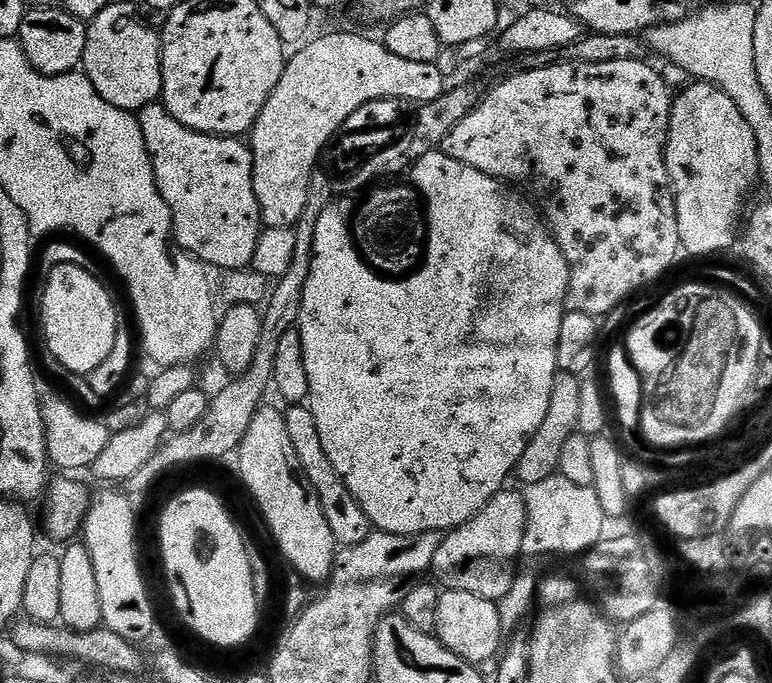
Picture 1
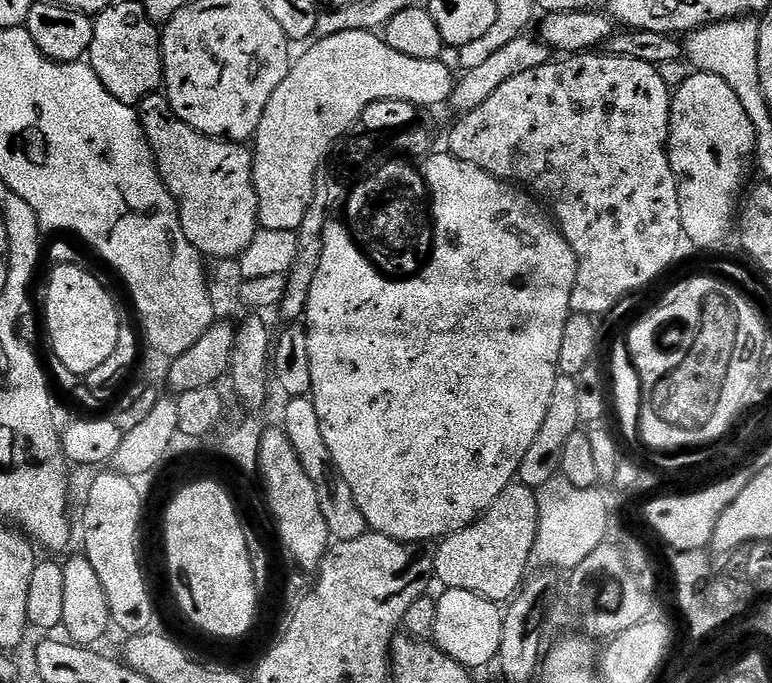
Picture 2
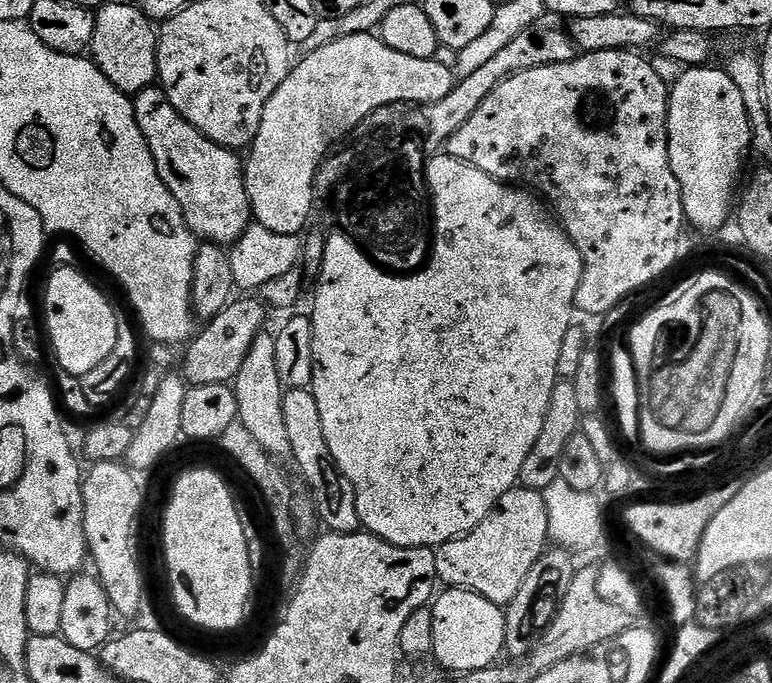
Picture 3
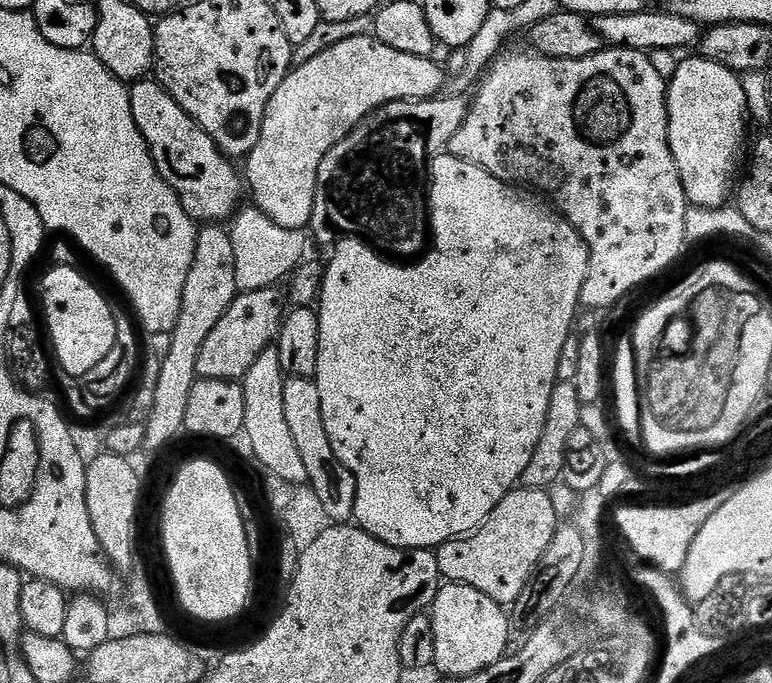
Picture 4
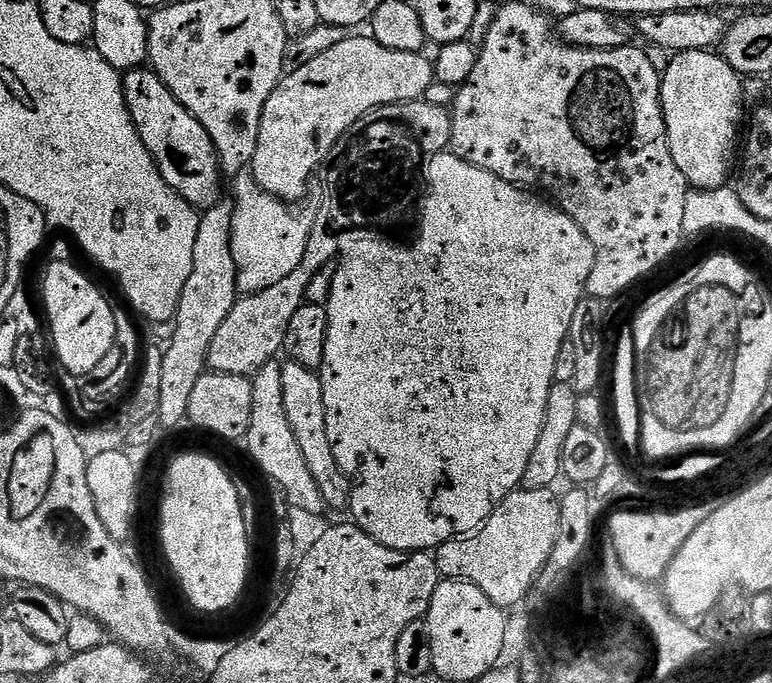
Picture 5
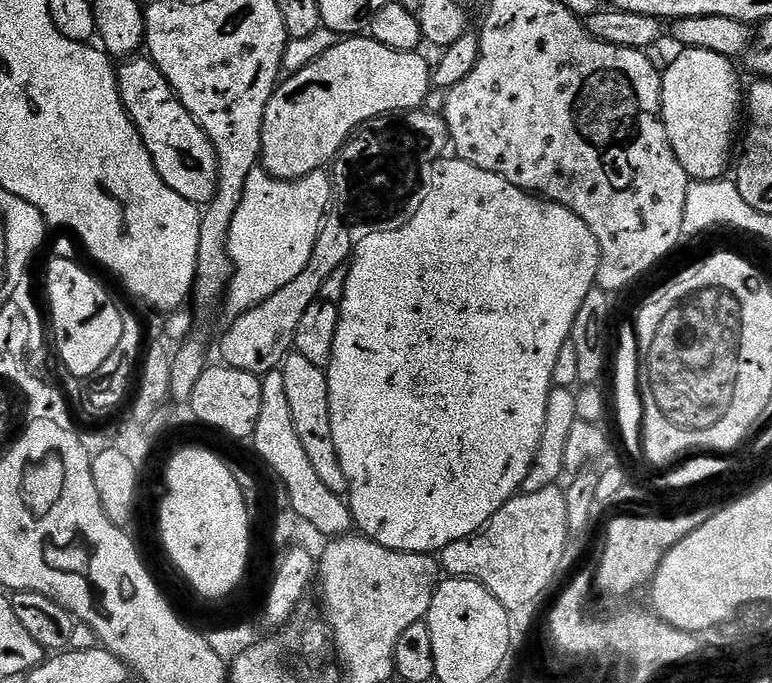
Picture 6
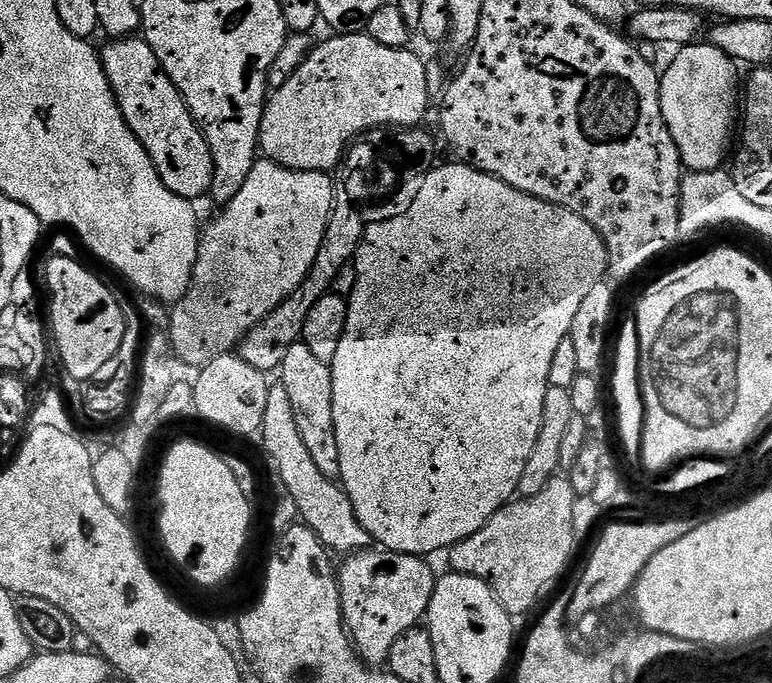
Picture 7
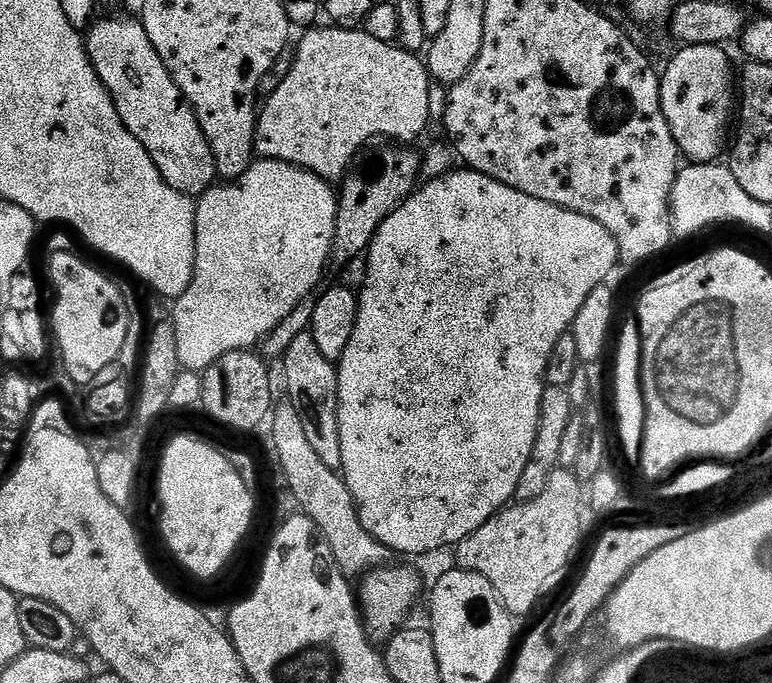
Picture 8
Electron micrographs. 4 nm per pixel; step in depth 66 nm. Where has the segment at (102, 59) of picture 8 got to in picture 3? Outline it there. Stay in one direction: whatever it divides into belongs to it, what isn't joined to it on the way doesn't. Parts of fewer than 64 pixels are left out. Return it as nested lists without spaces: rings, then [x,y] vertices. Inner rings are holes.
[[[159,86],[143,88],[135,93],[132,105],[136,121],[154,154],[162,182],[178,198],[182,214],[190,230],[201,241],[221,246],[231,246],[253,223],[252,203],[244,185],[244,164],[235,151],[206,138],[166,98]]]

